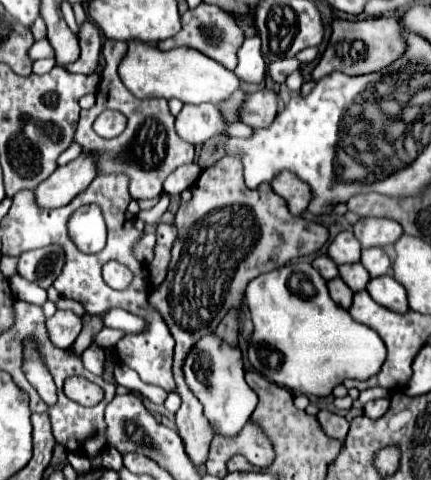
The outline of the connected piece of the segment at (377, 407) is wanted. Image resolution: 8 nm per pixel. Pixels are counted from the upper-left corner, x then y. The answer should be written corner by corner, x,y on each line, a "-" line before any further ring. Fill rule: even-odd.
380,398
380,400
368,402
368,404
364,406
364,414
366,414
368,418
372,418
372,420
378,420
378,418
382,418
382,416
386,414
388,406
390,406
390,400
388,400
388,398

